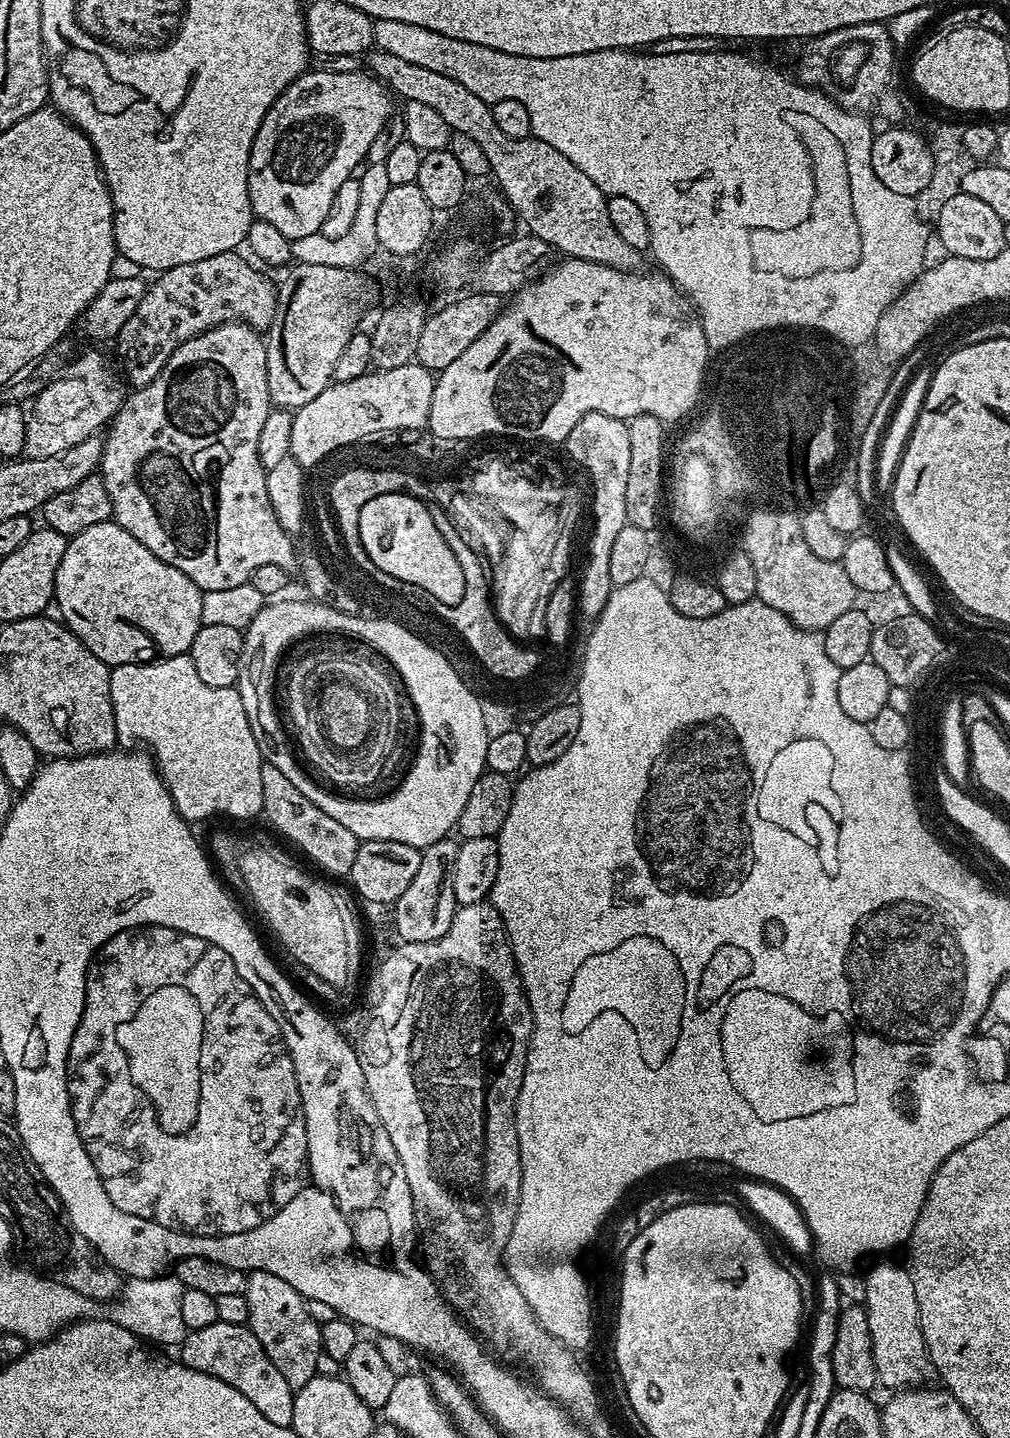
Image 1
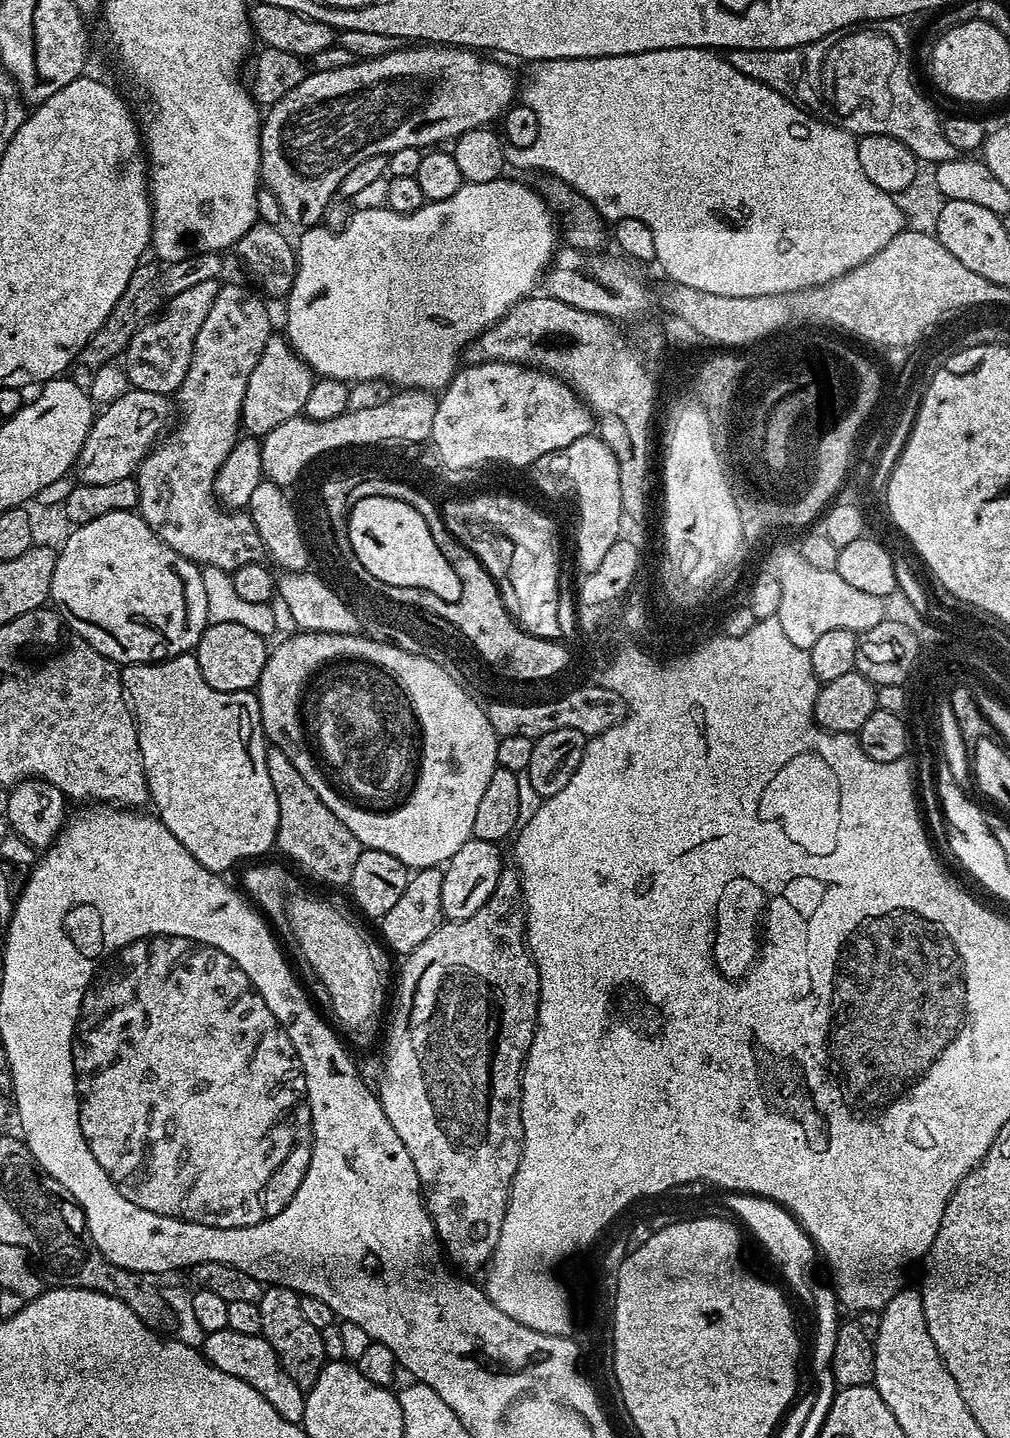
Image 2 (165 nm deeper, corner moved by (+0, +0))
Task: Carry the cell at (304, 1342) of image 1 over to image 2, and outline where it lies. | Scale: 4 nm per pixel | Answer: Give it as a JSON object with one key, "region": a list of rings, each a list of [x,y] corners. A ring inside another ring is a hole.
{"region":[[[268,1286],[261,1291],[258,1303],[262,1314],[260,1335],[266,1342],[270,1342],[270,1346],[278,1354],[282,1370],[286,1370],[290,1378],[294,1378],[299,1388],[312,1388],[318,1374],[324,1369],[326,1357],[320,1329],[306,1322],[306,1317],[300,1309],[300,1296],[289,1288]]]}

